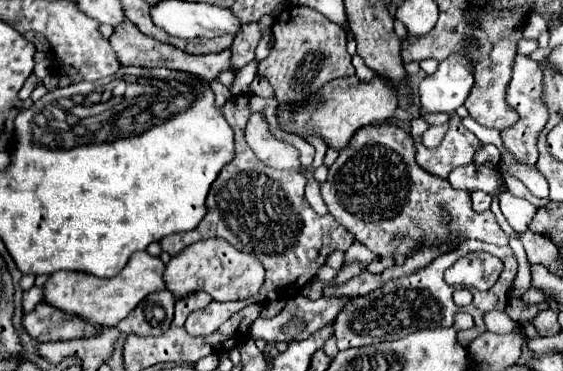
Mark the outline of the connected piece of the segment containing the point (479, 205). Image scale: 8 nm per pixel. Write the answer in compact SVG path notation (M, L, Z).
M473 191L471 193L471 199L473 199L473 209L477 213L483 213L489 209L491 205L491 195L489 193L483 193L483 191Z

